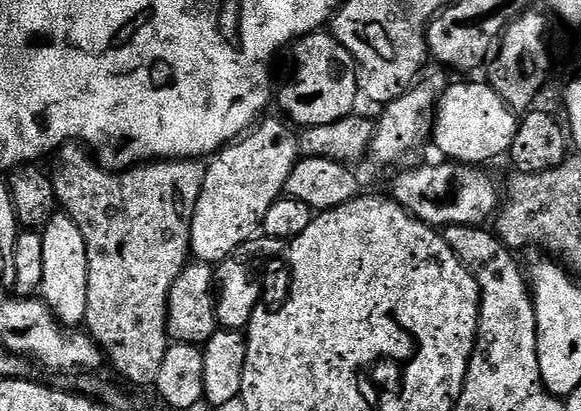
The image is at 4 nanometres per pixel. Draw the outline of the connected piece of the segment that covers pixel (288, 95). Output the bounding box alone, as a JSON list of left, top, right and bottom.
[279,30,359,129]

